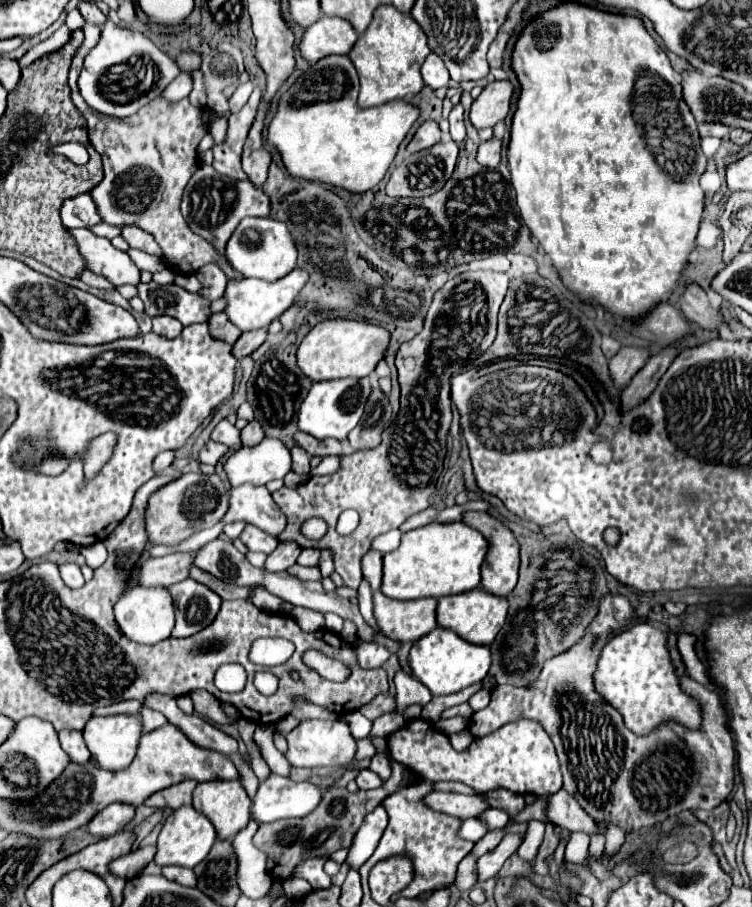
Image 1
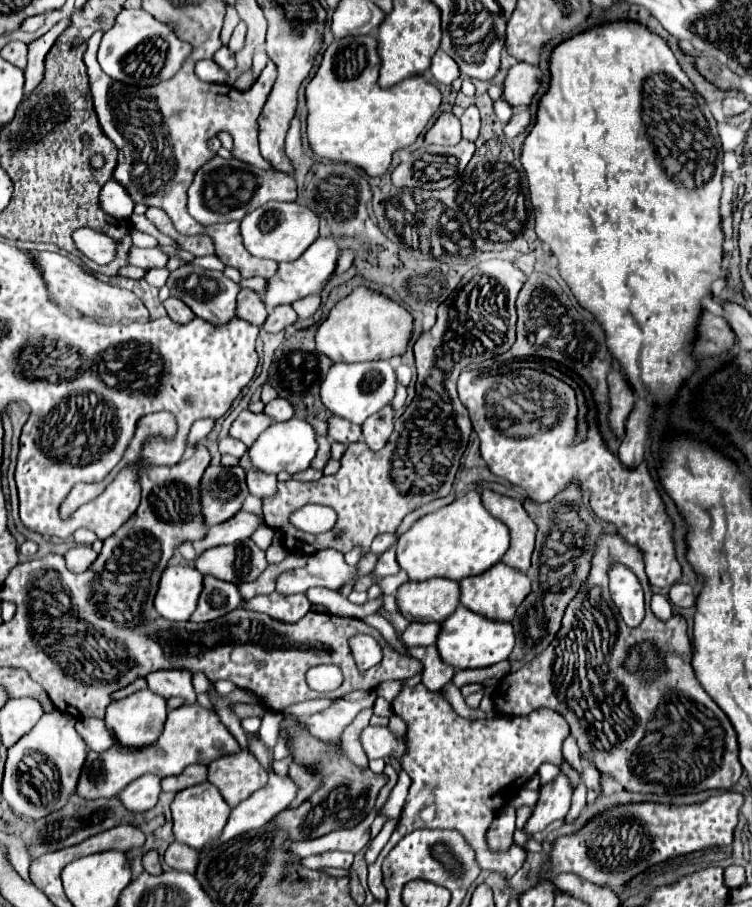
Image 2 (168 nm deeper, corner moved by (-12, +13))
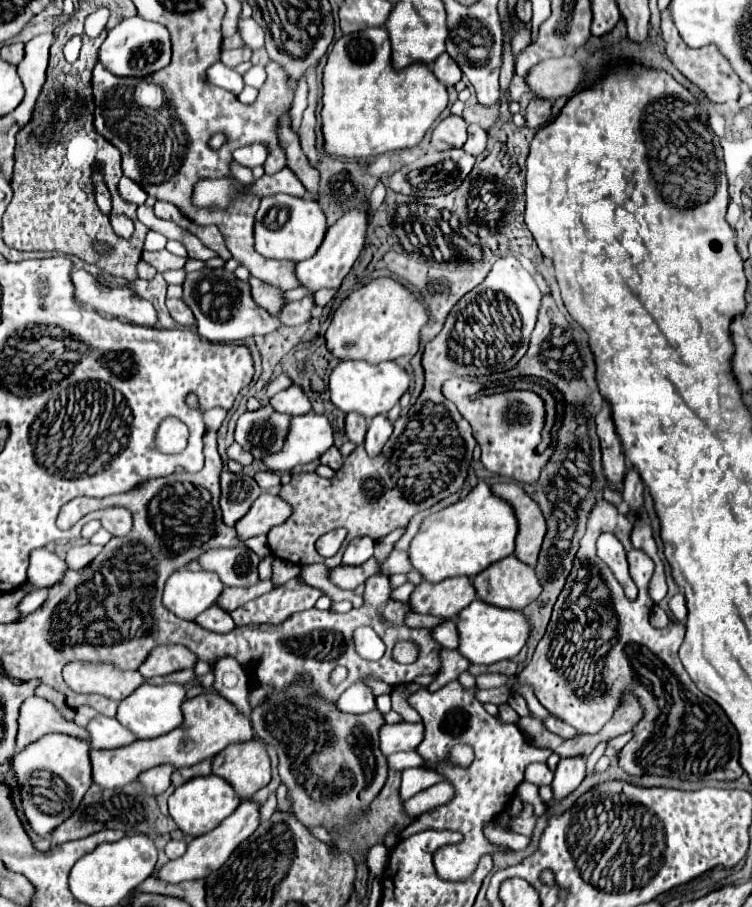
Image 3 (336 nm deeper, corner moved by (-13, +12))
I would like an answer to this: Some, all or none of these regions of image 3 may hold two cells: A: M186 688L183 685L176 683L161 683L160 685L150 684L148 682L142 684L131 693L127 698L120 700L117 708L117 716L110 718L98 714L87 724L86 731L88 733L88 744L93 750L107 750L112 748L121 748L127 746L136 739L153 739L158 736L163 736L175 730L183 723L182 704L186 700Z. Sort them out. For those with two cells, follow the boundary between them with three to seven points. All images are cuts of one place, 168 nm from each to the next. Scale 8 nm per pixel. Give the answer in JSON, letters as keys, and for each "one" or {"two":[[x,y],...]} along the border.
{"A":{"two":[[116,717],[126,727],[136,738]]}}

